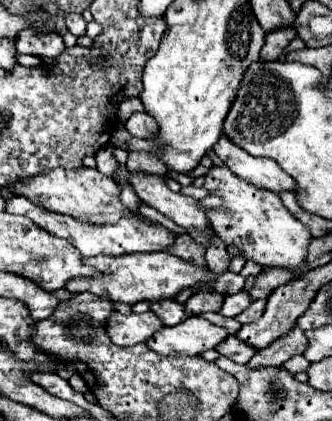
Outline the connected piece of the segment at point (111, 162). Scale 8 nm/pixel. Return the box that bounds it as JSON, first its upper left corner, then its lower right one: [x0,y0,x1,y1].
[95,145,119,177]

